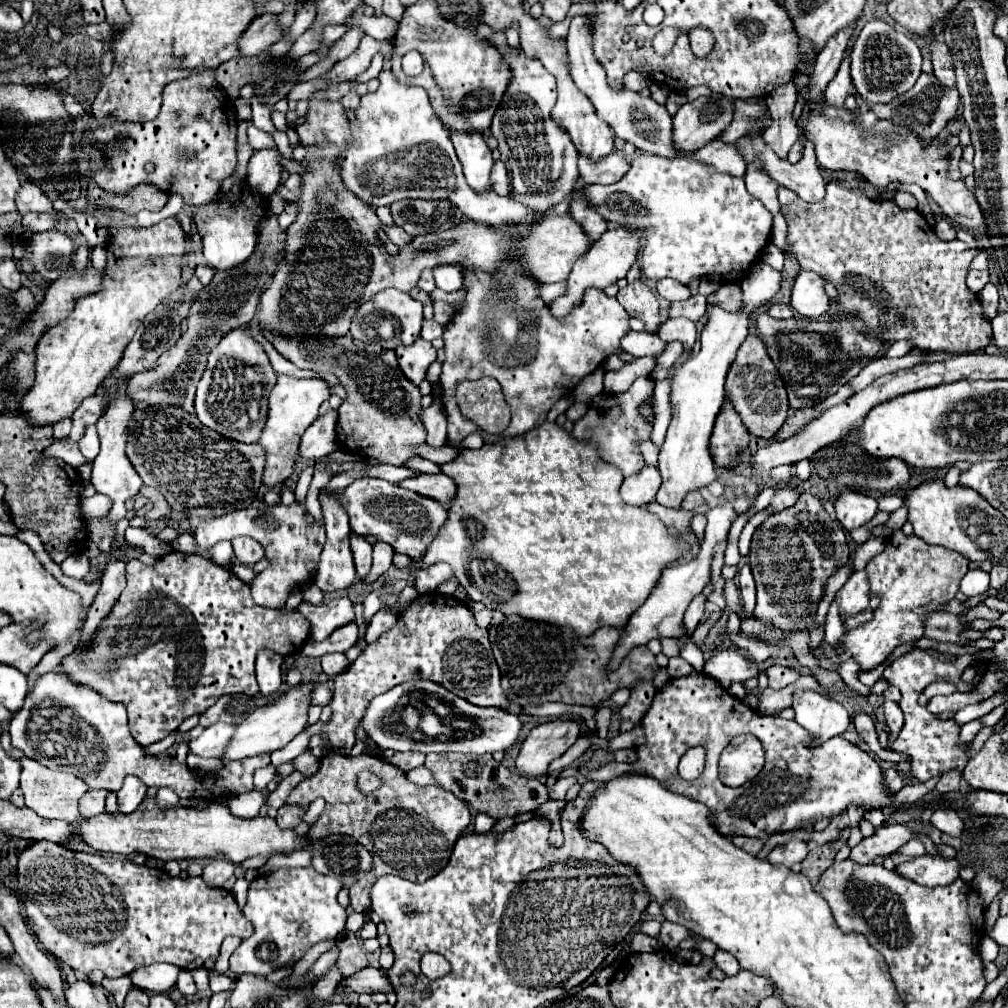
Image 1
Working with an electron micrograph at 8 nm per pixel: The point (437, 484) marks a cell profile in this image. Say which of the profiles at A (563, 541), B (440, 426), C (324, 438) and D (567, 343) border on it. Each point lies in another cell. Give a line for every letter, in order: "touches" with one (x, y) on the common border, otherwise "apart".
A: touches (454, 483)
B: apart
C: apart
D: apart

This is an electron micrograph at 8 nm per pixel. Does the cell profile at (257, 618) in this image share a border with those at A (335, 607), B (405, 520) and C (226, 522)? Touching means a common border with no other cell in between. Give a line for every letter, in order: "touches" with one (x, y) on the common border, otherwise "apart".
A: touches (306, 619)
B: apart
C: touches (258, 603)

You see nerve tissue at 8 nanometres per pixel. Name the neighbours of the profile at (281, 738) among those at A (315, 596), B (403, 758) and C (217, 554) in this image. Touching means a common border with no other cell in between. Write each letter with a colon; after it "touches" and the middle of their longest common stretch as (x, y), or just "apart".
A: apart
B: apart
C: apart

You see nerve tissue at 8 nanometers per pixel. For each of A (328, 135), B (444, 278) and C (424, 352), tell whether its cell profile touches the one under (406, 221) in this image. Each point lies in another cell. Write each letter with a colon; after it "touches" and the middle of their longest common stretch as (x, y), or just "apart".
A: touches (438, 230)
B: apart
C: apart

